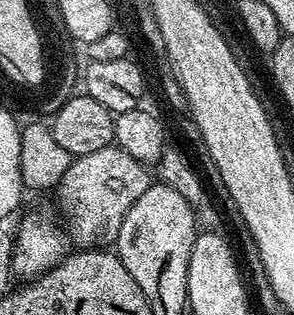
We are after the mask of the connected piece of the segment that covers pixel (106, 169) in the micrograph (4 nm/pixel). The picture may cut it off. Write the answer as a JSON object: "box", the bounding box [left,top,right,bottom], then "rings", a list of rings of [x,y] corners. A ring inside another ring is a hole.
{"box":[57,144,153,248],"rings":[[[114,144],[97,152],[72,157],[71,166],[59,181],[57,193],[65,213],[71,217],[70,237],[79,248],[111,248],[116,245],[125,214],[153,183],[146,165]]]}

